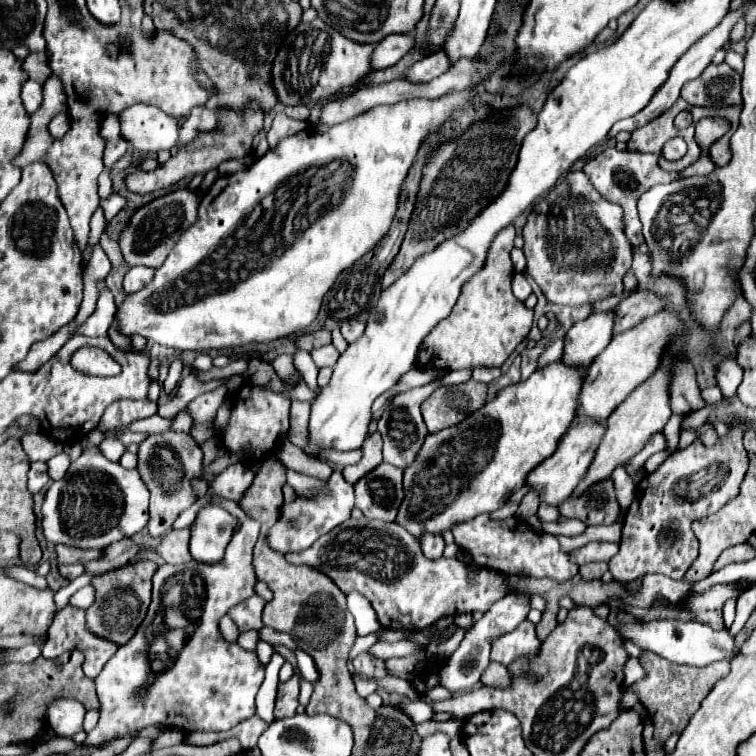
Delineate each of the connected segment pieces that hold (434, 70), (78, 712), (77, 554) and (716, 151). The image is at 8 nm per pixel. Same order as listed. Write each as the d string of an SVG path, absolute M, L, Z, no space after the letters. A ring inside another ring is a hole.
M439 51L423 57L421 61L417 61L415 65L409 67L405 79L407 81L413 81L413 83L425 83L425 81L431 81L435 77L439 77L439 73L443 73L443 69L447 69L451 63L447 61L447 55Z
M59 699L53 701L47 709L49 727L59 737L73 737L75 733L83 731L83 719L85 719L85 707L79 701Z
M57 545L57 565L63 563L87 563L91 559L101 557L101 551L83 551L83 549L75 549L75 547L67 547L67 545Z
M731 133L723 135L719 141L715 141L715 143L709 147L709 157L711 157L711 161L713 161L717 167L721 167L721 165L727 165L727 163L729 163L729 159L731 159L729 135L731 135Z

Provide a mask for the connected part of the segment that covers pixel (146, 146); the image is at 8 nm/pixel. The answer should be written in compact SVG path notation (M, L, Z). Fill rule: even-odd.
M137 103L123 111L121 133L139 153L157 153L161 149L171 149L179 139L179 121L169 117L155 105Z

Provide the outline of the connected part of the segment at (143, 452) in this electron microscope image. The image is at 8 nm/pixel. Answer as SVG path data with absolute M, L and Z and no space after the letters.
M167 431L167 433L159 433L153 437L147 437L141 445L139 445L139 473L143 477L143 481L147 481L147 487L151 489L151 503L149 503L149 533L151 537L163 537L173 521L177 519L177 515L181 511L185 511L187 507L191 507L197 497L191 491L191 477L199 477L201 475L201 459L203 453L199 449L199 445L195 443L195 439L189 433L183 431Z

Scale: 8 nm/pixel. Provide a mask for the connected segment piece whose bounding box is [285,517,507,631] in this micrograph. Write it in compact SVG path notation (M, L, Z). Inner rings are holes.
M367 517L361 519L349 519L341 525L337 525L327 535L319 537L309 549L287 553L285 559L295 565L307 565L313 569L319 569L327 577L339 585L345 593L357 591L365 595L373 609L377 611L379 623L387 629L409 629L409 631L421 631L425 627L431 627L437 619L445 615L457 613L473 613L473 611L487 611L495 601L499 601L507 593L507 575L497 573L495 569L481 569L477 575L477 581L471 585L467 579L467 565L459 559L445 559L439 561L425 559L421 545L397 523L385 523L385 521L371 521Z

